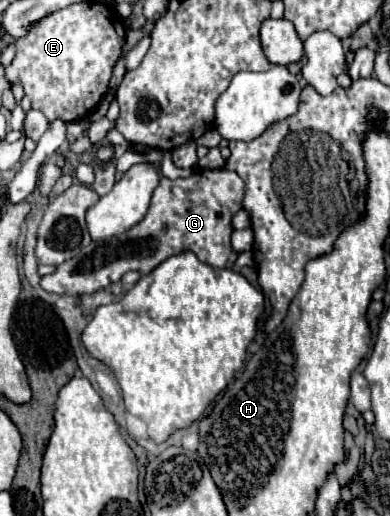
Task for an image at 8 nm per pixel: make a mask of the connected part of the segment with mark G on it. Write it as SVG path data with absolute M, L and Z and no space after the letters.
M195 169L187 179L163 177L153 193L151 207L141 223L123 235L91 243L81 253L61 263L55 273L41 277L41 287L57 295L95 293L121 281L127 271L147 275L167 257L193 251L203 263L213 267L233 267L237 253L231 249L231 217L241 209L243 179L227 169Z

